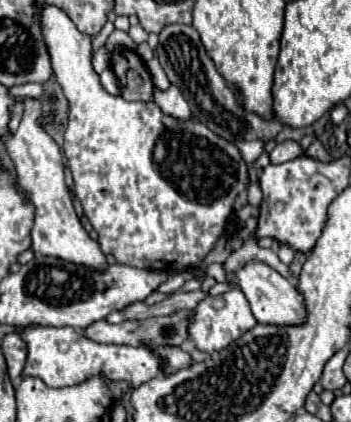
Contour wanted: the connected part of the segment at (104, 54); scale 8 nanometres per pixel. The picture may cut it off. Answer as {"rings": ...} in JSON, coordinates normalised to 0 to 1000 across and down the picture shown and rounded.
{"rings":[[[285,114],[274,123],[274,133],[262,137],[262,156],[268,156],[274,171],[291,171],[296,161],[308,161],[308,152],[313,152],[313,118],[308,114]]]}

